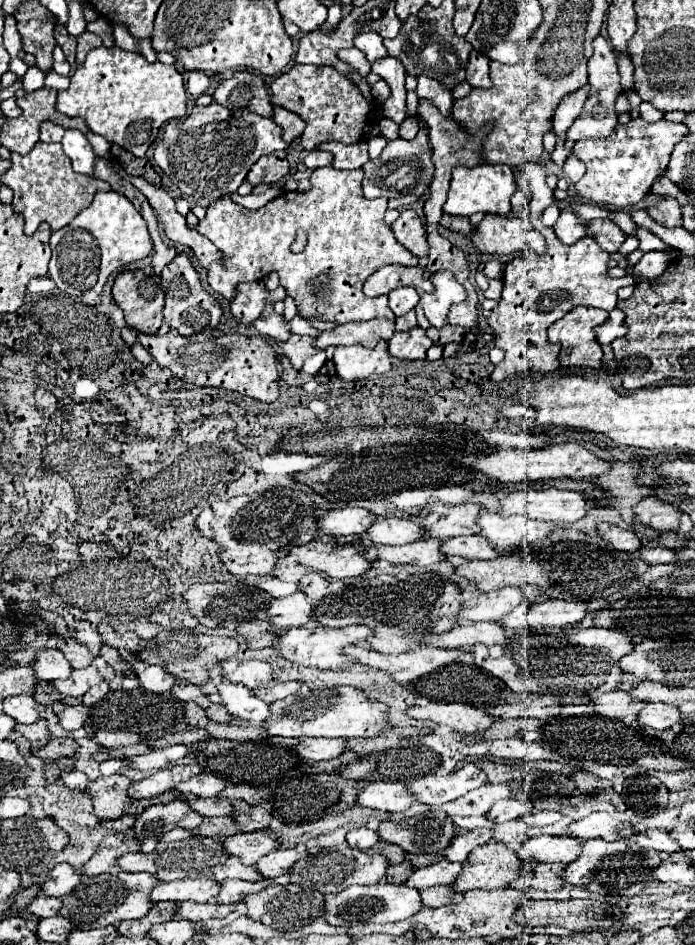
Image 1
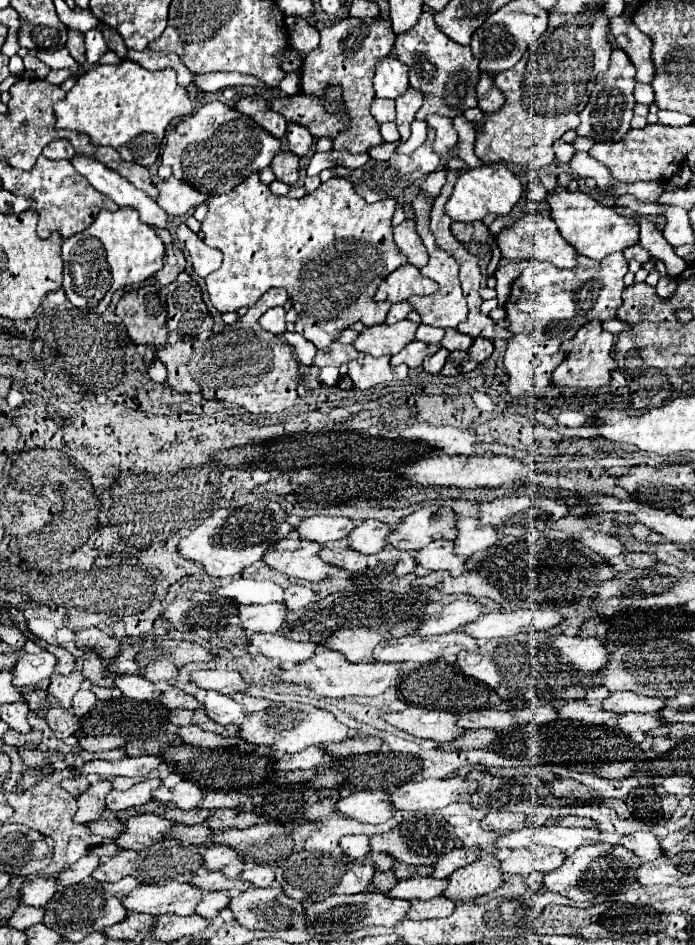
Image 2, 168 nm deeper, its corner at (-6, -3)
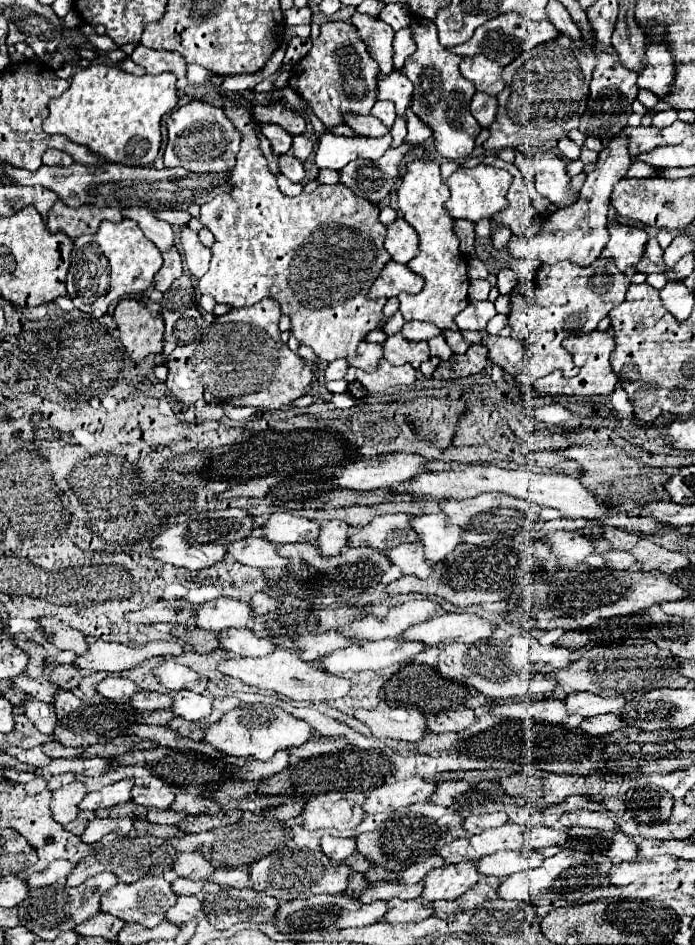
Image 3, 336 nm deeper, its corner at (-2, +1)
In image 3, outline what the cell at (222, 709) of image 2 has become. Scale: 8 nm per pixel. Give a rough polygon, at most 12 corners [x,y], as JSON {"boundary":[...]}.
{"boundary":[[177,691],[171,709],[187,721],[201,721],[211,713],[211,697]]}

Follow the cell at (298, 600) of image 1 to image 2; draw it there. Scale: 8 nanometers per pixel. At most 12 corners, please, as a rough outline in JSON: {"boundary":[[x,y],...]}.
{"boundary":[[285,603],[241,605],[239,619],[249,631],[285,629]]}

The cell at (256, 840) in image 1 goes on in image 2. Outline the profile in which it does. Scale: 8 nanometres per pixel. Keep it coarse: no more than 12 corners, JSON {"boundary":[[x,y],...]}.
{"boundary":[[229,845],[205,849],[205,867],[237,879],[245,859]]}

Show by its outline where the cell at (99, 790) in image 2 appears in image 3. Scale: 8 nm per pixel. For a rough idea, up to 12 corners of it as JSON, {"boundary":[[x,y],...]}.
{"boundary":[[73,781],[53,791],[51,817],[73,821],[85,797],[85,785]]}

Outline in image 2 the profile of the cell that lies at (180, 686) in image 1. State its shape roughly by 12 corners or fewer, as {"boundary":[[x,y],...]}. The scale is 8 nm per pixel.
{"boundary":[[171,687],[161,695],[169,709],[201,709],[201,703]]}

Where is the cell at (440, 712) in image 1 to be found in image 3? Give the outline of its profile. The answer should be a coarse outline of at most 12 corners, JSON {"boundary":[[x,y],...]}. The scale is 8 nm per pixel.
{"boundary":[[409,707],[357,709],[377,739],[419,741],[425,717]]}

